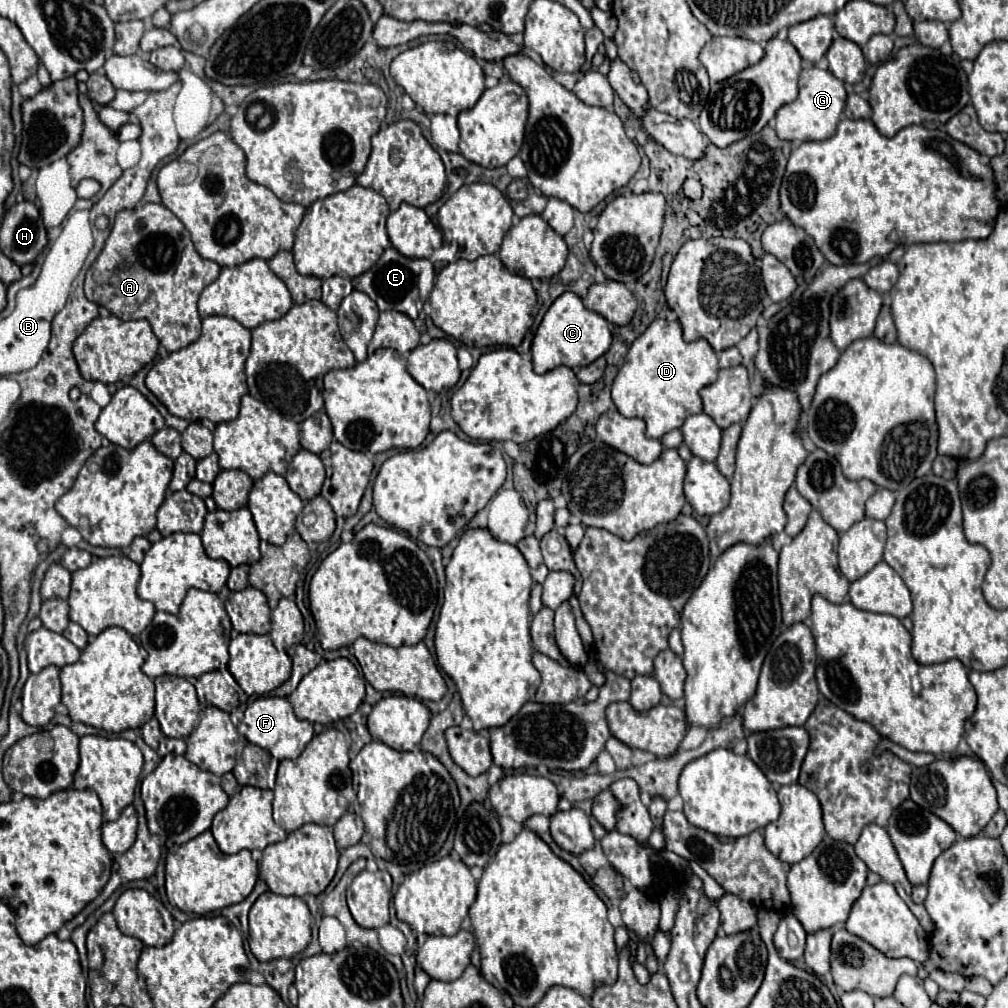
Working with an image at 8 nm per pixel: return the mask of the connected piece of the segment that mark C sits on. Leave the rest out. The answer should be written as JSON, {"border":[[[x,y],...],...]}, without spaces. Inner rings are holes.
{"border":[[[573,292],[561,294],[551,308],[547,310],[543,322],[539,324],[531,352],[533,352],[533,368],[537,374],[545,374],[557,366],[569,366],[569,368],[583,368],[591,362],[595,362],[599,356],[603,356],[611,346],[611,328],[609,322],[583,306],[581,298]]]}

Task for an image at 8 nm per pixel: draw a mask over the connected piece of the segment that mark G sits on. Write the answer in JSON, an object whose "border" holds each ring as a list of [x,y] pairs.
{"border":[[[807,66],[801,70],[801,76],[799,76],[797,100],[779,108],[775,116],[775,132],[781,140],[789,140],[789,142],[809,142],[809,140],[831,138],[837,130],[837,124],[843,118],[845,102],[847,102],[847,90],[839,78],[835,78],[829,70]]]}

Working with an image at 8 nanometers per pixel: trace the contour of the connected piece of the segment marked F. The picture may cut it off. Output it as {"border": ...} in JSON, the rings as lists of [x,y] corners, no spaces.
{"border":[[[263,696],[263,698],[253,700],[247,706],[245,718],[237,726],[237,730],[251,744],[257,744],[257,746],[265,748],[277,760],[295,760],[313,738],[313,724],[307,722],[307,720],[297,720],[289,700],[279,698],[279,696],[267,696],[267,698]]]}

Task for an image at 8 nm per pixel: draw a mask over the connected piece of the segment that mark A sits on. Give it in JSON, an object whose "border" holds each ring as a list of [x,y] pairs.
{"border":[[[141,204],[117,214],[99,258],[87,270],[85,296],[121,320],[149,320],[167,352],[175,352],[199,338],[197,300],[219,272],[219,264],[197,254],[189,232],[169,208],[163,204]]]}

